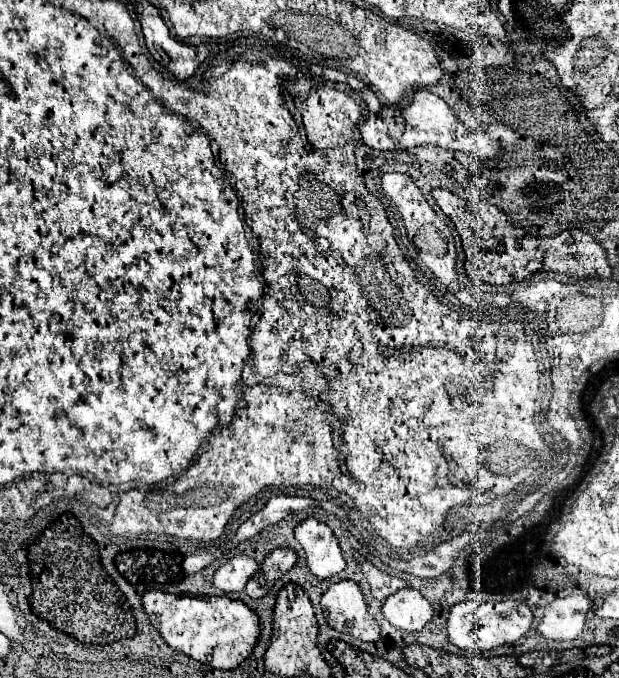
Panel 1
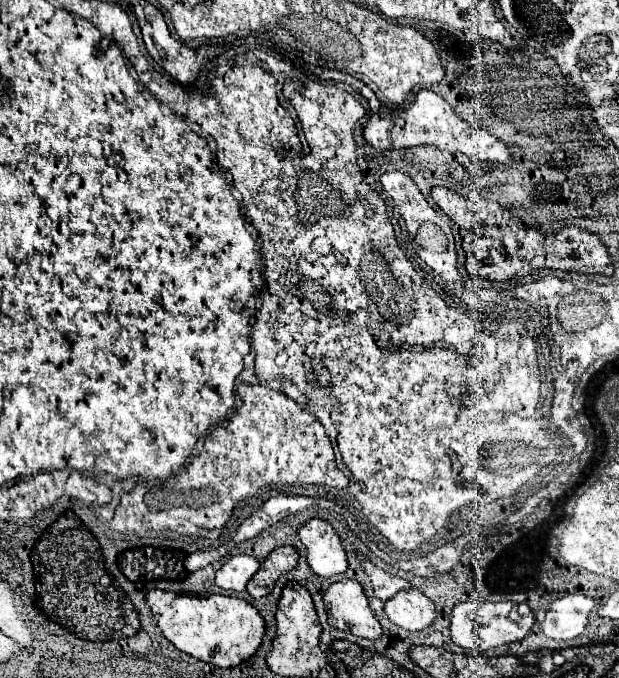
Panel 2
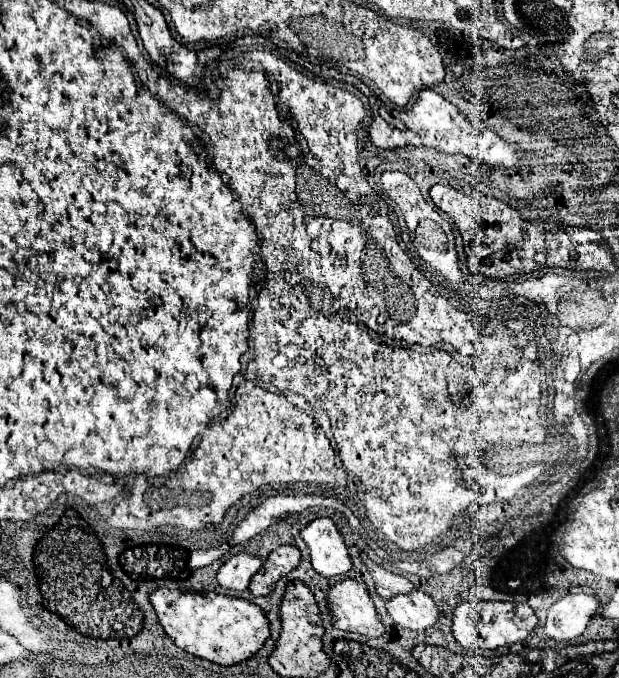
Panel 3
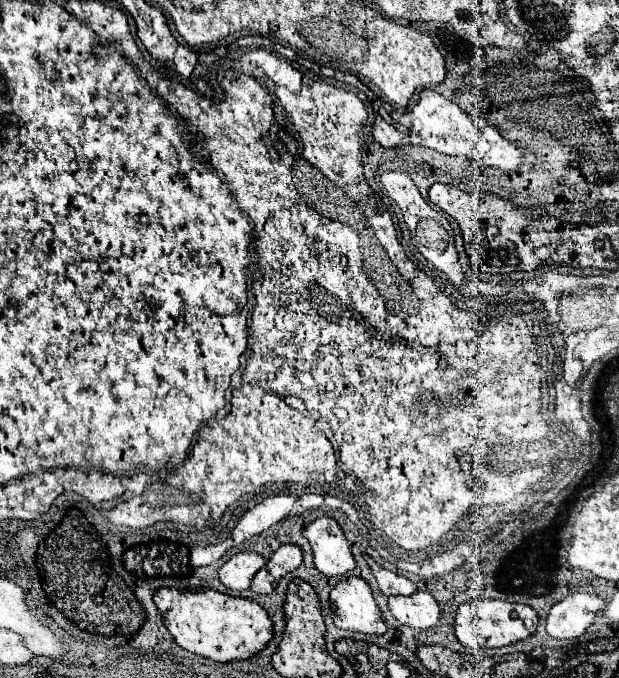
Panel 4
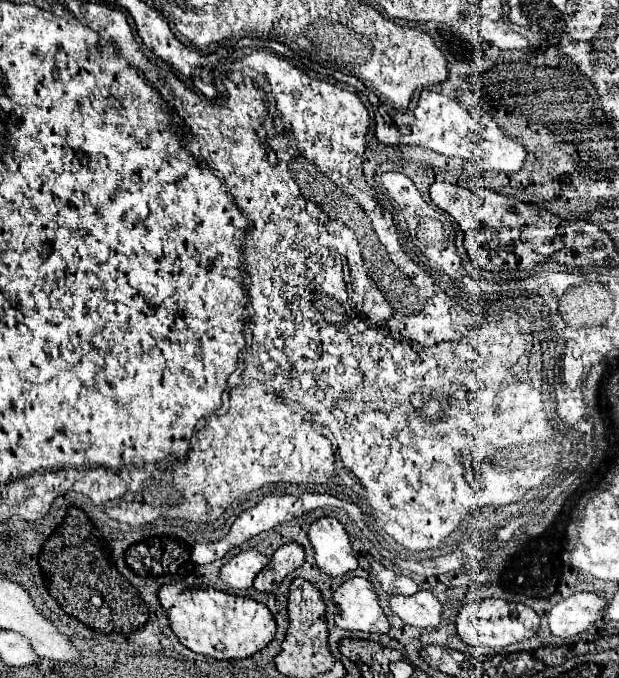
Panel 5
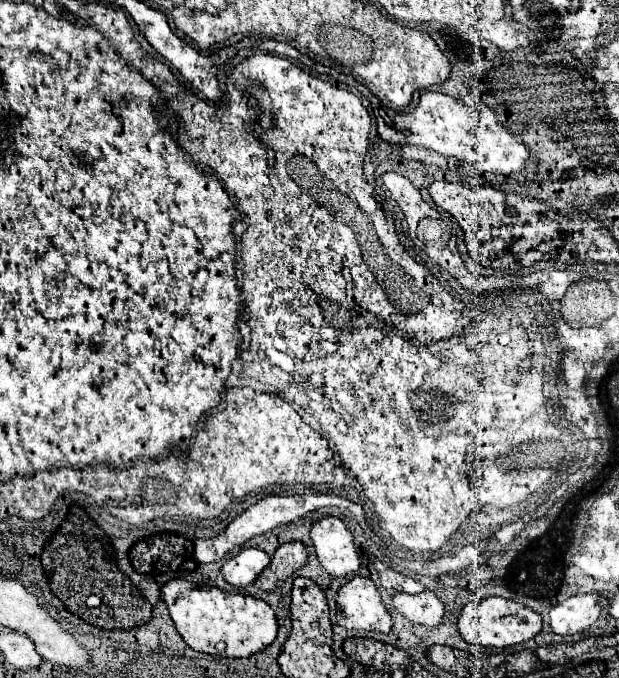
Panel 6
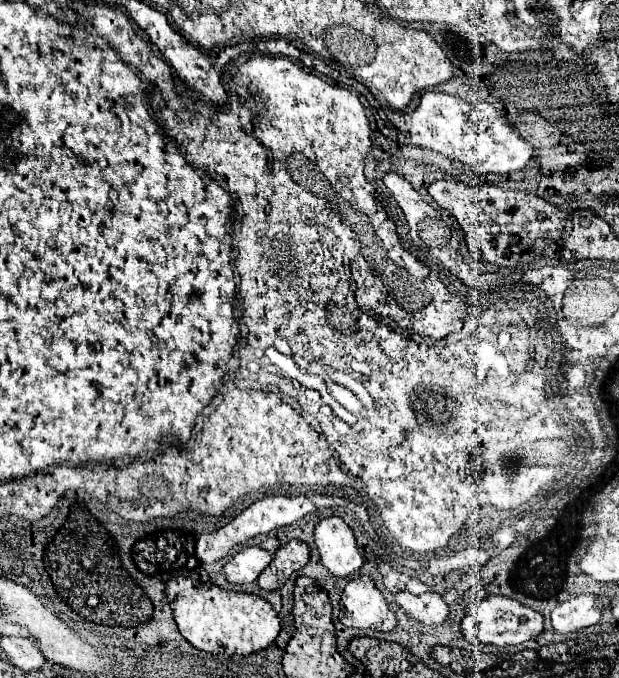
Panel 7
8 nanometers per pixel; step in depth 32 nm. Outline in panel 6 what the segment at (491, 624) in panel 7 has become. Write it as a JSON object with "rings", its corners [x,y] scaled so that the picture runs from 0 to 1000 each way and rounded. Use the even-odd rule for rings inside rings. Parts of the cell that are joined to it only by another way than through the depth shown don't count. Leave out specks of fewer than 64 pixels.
{"rings":[[[785,882],[769,891],[756,891],[746,900],[746,909],[740,912],[740,929],[746,941],[766,953],[798,953],[798,956],[814,956],[827,950],[843,950],[876,929],[876,909],[863,903],[859,897],[830,888],[830,885],[814,885],[814,882]]]}

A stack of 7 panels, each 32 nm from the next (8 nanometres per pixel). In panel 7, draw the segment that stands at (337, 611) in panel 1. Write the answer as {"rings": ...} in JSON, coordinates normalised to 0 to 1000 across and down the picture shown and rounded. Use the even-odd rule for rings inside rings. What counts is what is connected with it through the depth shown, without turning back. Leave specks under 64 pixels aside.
{"rings":[[[585,850],[565,855],[553,873],[549,917],[565,926],[607,926],[627,932],[640,926],[643,912],[607,867],[604,855]]]}

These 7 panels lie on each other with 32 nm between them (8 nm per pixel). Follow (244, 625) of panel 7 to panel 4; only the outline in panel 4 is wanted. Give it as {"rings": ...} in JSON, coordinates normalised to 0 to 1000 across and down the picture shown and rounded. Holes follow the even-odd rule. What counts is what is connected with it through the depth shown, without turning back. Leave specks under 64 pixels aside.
{"rings":[[[265,864],[249,876],[249,888],[265,912],[268,926],[294,956],[349,976],[404,971],[443,938],[433,903],[401,882],[381,882],[349,870],[297,870]]]}

